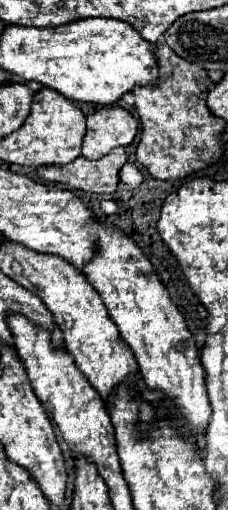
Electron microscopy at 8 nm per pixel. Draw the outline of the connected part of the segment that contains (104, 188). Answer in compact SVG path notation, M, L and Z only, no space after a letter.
M115 147L109 155L89 161L85 157L77 157L67 165L43 165L37 169L39 177L65 183L73 189L89 191L89 193L113 193L119 183L119 169L127 163L127 153L123 147Z

